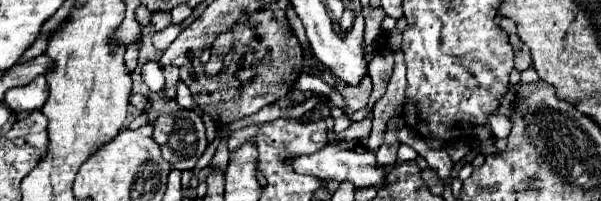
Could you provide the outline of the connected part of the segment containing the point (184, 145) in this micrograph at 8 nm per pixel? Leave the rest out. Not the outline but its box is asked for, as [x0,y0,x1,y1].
[154,110,206,170]

